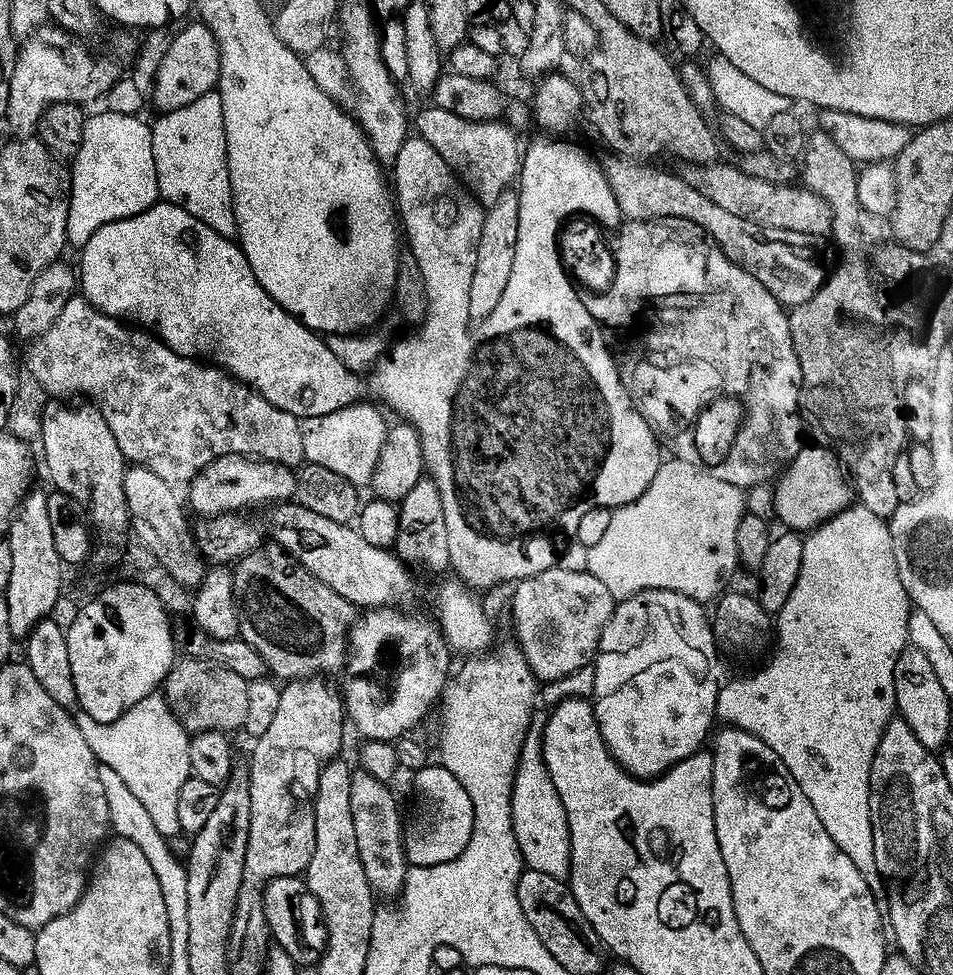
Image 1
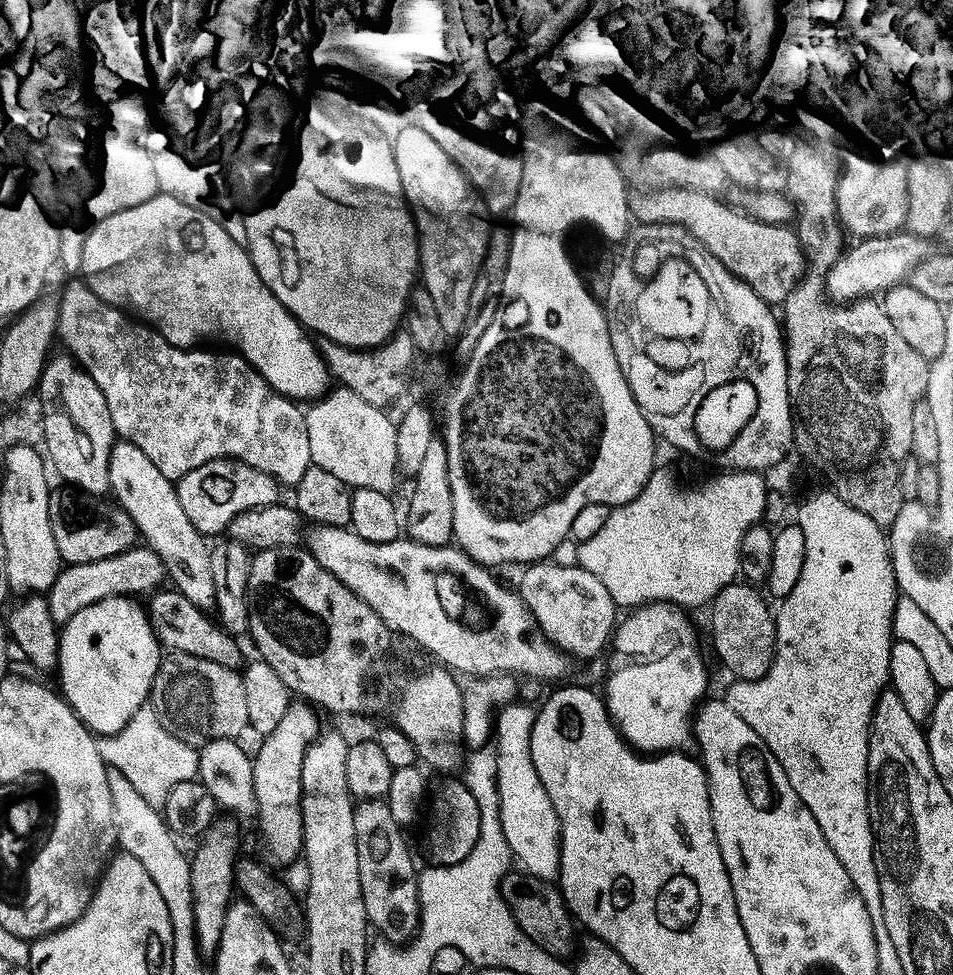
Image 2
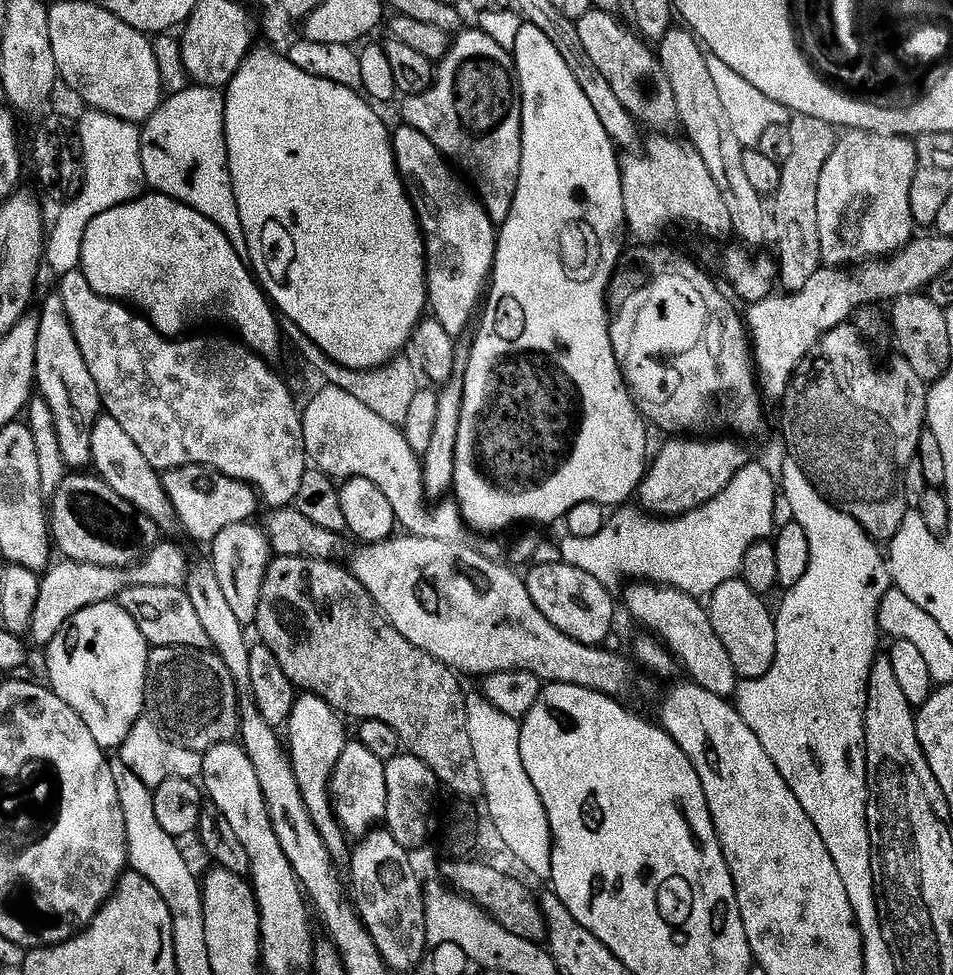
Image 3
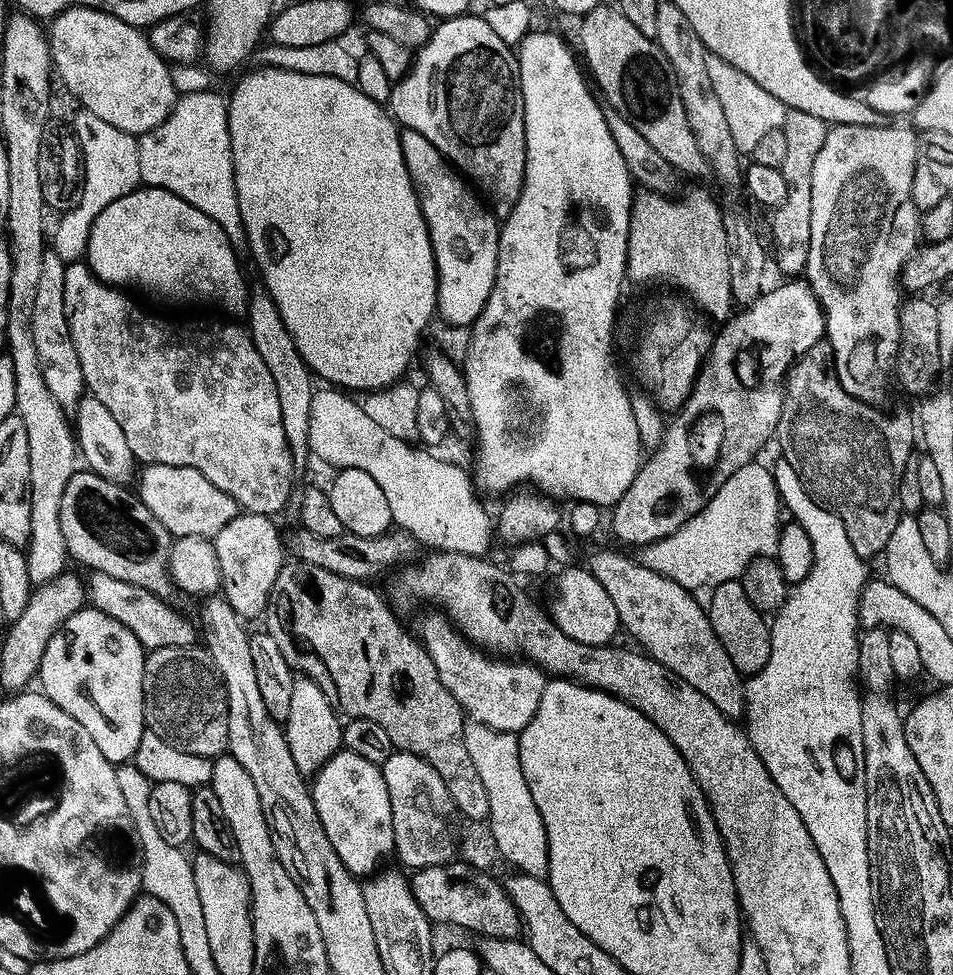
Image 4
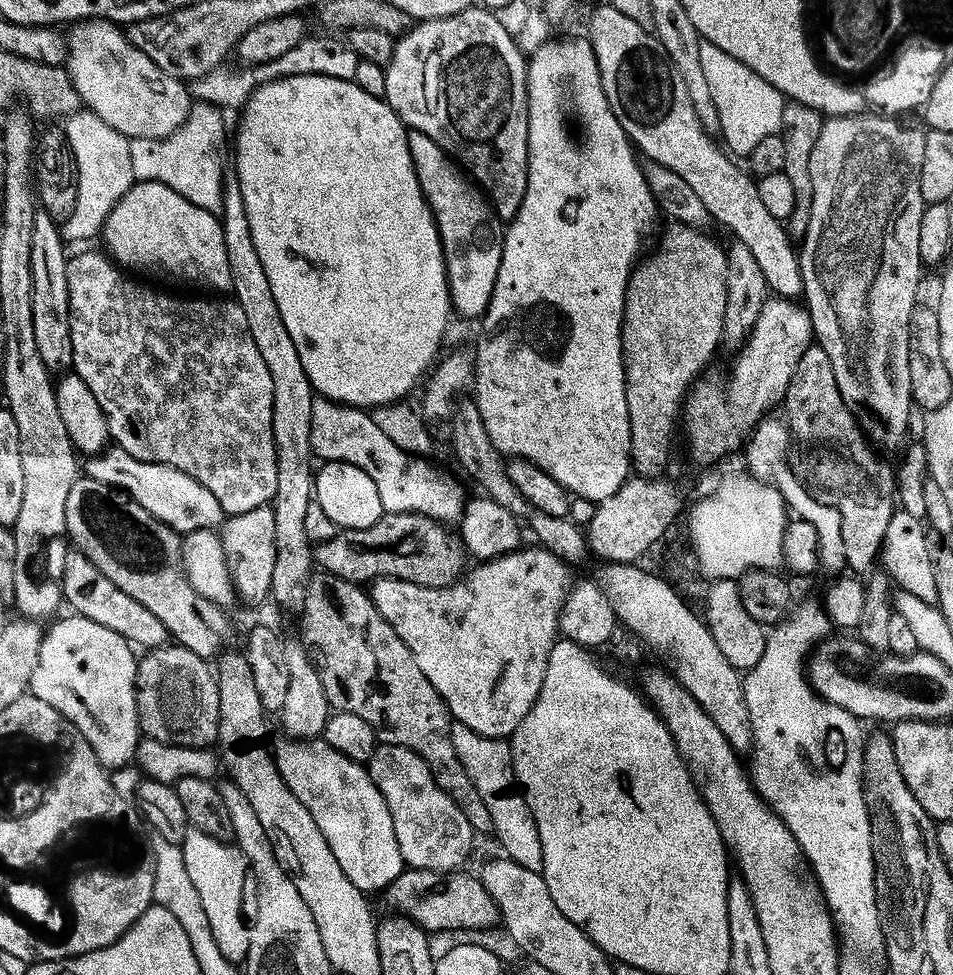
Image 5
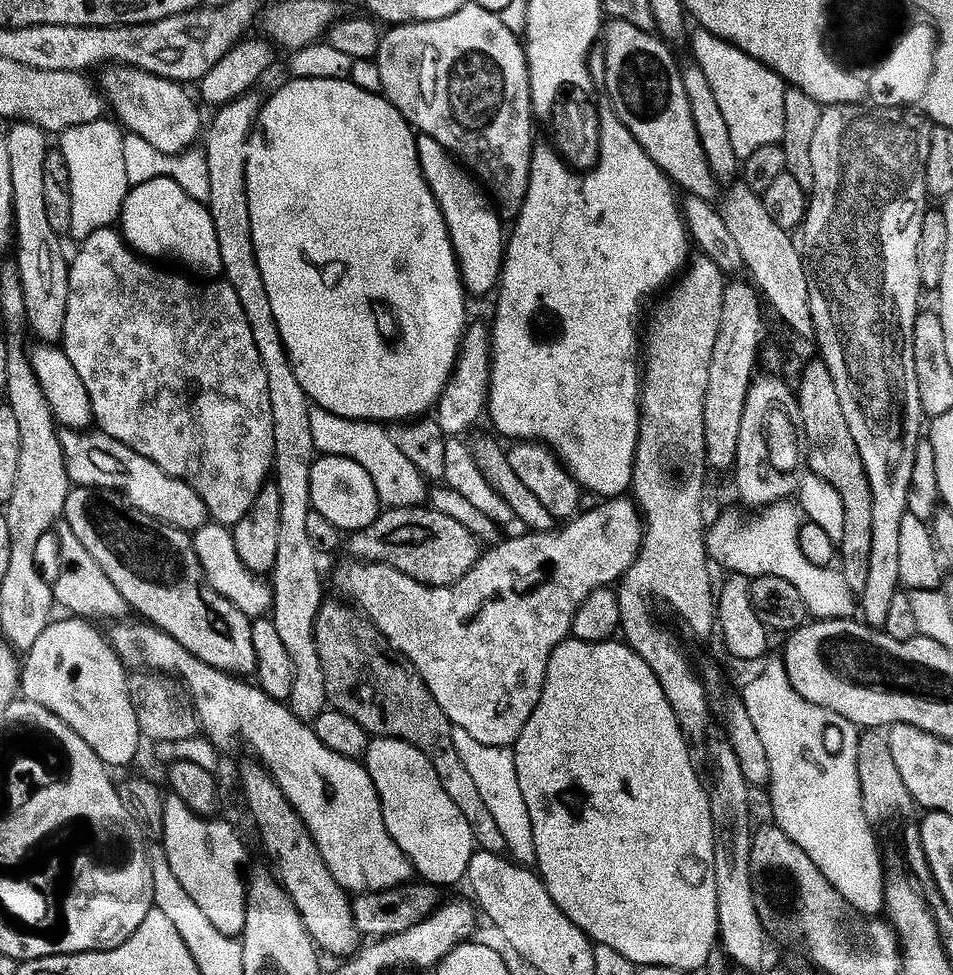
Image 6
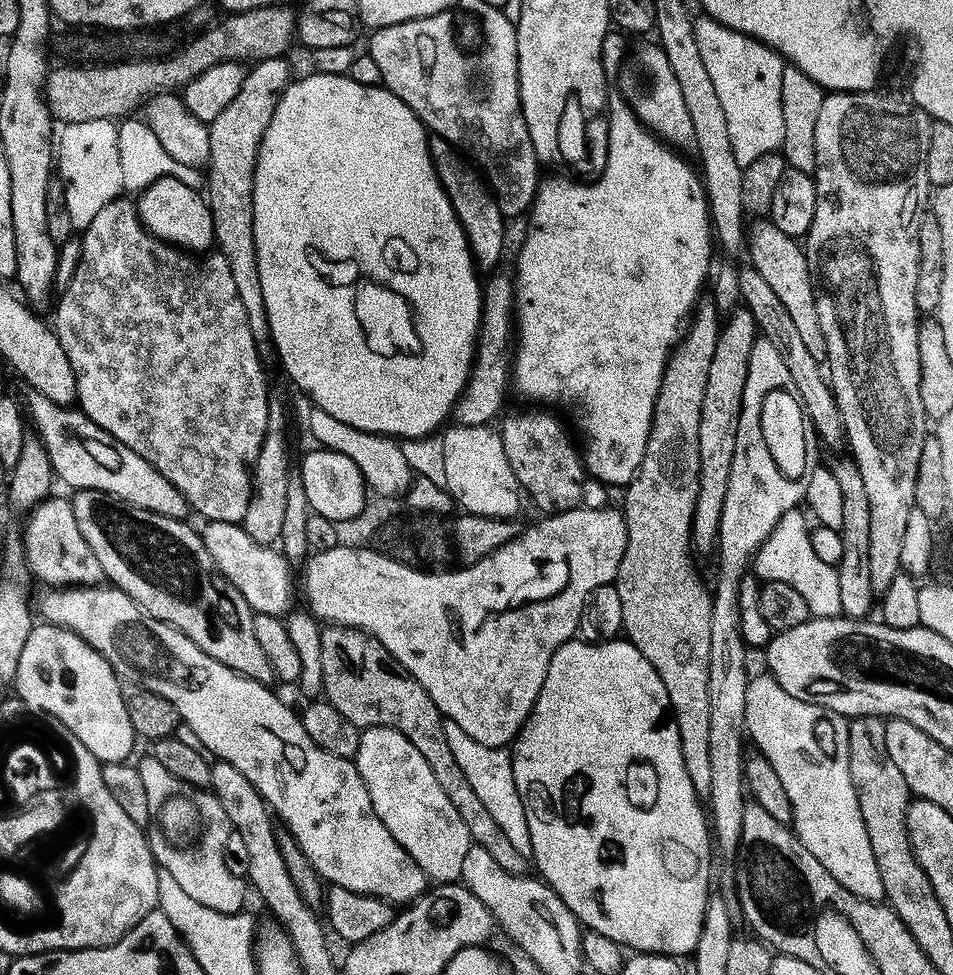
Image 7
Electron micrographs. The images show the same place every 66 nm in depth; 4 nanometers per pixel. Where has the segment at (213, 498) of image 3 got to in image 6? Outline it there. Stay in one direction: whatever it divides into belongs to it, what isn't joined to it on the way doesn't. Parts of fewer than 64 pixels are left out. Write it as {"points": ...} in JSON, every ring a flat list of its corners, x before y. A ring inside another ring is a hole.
{"points":[[67,426,59,429,60,450,65,460,68,479,79,487,96,487,104,491,122,492,128,502,149,519,172,524,187,532,193,532,207,523,208,511,204,500,192,485,181,477,162,471,132,447,128,447,99,430,77,430]]}

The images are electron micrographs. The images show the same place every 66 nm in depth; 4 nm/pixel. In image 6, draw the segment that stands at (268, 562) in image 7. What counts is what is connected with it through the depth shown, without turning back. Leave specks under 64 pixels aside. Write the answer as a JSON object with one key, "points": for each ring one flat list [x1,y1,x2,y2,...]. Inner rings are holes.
{"points":[[207,522,191,533,192,545,196,551,198,562,204,571,204,579,218,594,222,594,242,614,249,618,260,618,271,609,272,590,267,583,264,584,259,575,251,572,240,560,238,550,234,546,231,531,225,525]]}

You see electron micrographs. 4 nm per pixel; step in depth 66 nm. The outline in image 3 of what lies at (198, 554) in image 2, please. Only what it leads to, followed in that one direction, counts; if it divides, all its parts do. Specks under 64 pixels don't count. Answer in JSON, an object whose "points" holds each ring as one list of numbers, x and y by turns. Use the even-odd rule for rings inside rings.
{"points":[[101,414,96,418,96,425,92,428,92,463,95,475,105,480,126,502,130,502,137,512,146,514,146,518,156,524,157,529,164,530,173,526,174,515,170,498,163,488,161,473,142,455,142,450,134,446,130,434,114,422,114,418,107,414],[207,559,198,561,196,565,193,563,187,569,183,588,189,595,191,605,194,606,203,629,206,630,211,651,219,656,226,670,230,670,230,678,234,678,237,693,247,693,250,686,250,658,248,657,250,640,244,637,245,625,238,622,238,617,232,613,230,605,226,603,226,597,222,595,222,585,218,583,218,578]]}

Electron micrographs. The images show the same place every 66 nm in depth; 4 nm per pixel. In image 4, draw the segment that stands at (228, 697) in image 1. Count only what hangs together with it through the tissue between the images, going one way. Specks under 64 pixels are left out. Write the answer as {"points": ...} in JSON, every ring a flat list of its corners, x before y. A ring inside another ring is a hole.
{"points":[[153,648,144,657,144,723,165,743,190,755,215,758,228,750,226,686,207,651]]}

